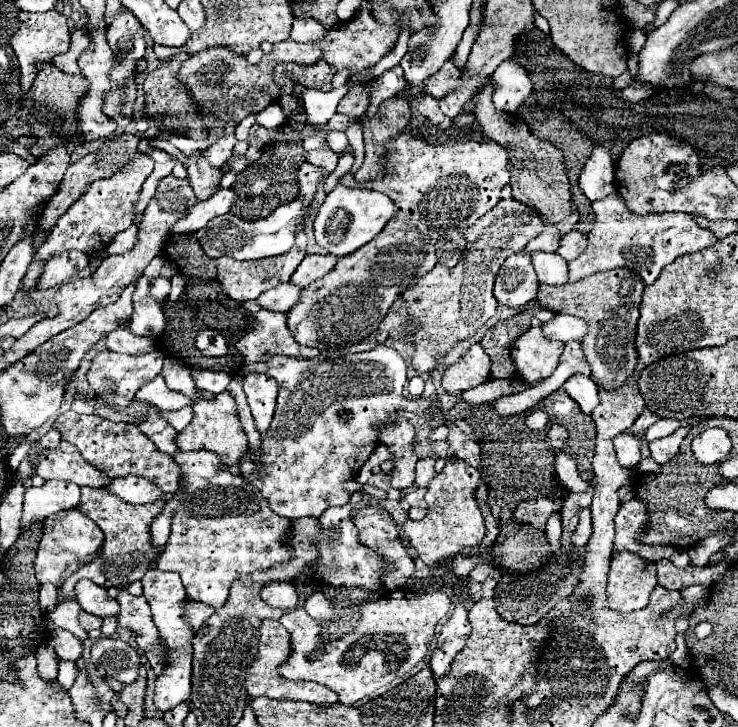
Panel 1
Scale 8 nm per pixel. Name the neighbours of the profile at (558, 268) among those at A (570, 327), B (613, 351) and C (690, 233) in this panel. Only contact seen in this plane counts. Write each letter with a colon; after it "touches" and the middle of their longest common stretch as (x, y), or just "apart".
A: apart
B: touches (553, 284)
C: touches (567, 272)

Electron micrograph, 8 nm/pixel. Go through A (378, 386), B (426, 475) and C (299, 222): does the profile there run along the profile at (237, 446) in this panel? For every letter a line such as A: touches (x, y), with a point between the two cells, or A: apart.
A: touches (243, 456)
B: apart
C: apart

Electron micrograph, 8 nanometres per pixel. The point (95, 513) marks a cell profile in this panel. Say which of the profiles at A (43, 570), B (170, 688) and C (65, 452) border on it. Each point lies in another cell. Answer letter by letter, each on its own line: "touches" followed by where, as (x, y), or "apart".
A: touches (97, 526)
B: touches (146, 572)
C: touches (94, 486)

